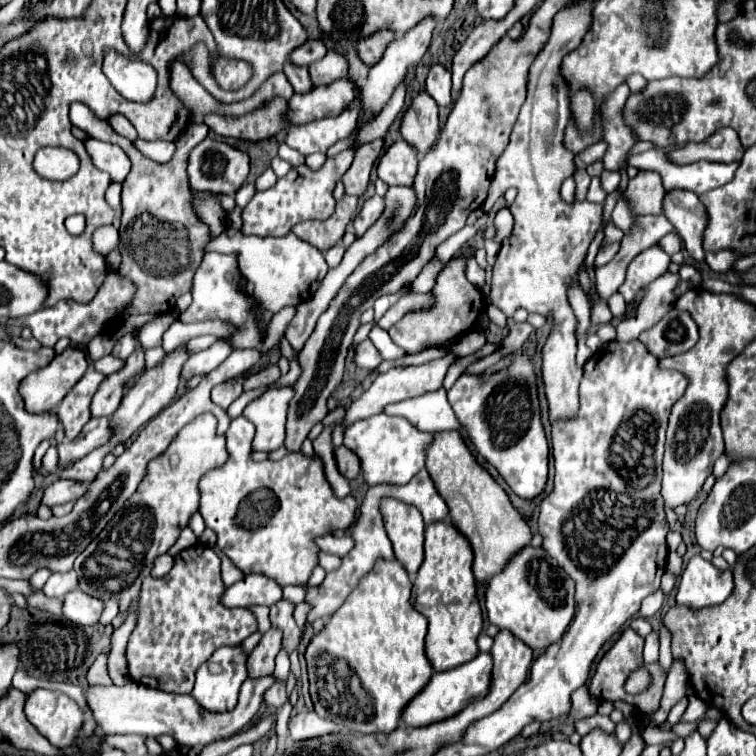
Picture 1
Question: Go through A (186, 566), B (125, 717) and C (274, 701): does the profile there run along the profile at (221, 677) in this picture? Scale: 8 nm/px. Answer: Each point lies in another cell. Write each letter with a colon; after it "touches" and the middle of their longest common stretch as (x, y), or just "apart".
A: touches (207, 660)
B: touches (214, 711)
C: apart

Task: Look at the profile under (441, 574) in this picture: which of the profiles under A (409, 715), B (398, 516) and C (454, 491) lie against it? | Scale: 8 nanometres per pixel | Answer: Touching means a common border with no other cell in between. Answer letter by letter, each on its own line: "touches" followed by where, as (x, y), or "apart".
A: touches (457, 666)
B: touches (423, 553)
C: touches (470, 546)

